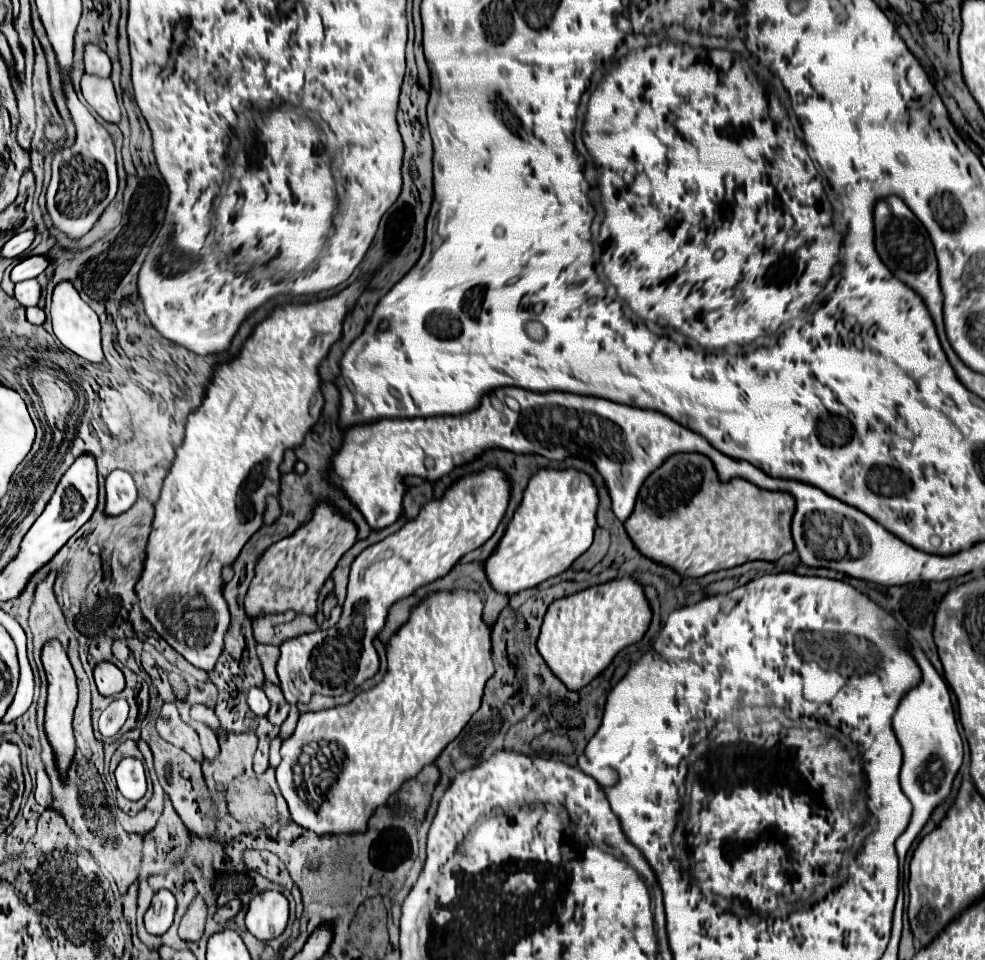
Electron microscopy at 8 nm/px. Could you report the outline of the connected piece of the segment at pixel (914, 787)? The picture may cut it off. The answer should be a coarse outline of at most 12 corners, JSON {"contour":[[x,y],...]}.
{"contour":[[923,650],[923,680],[893,730],[913,818],[903,856],[951,794],[963,762],[949,688]]}

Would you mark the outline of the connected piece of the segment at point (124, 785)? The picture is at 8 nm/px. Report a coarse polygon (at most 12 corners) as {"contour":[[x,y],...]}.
{"contour":[[123,758],[115,770],[117,790],[127,800],[145,796],[145,768]]}

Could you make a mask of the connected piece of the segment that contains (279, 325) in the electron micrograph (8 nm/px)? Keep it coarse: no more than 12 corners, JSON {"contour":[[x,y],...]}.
{"contour":[[363,276],[217,366],[155,506],[143,616],[215,668]]}

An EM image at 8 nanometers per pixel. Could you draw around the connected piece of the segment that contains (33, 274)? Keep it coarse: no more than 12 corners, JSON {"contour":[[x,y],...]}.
{"contour":[[27,256],[11,270],[11,282],[37,278],[49,260]]}

